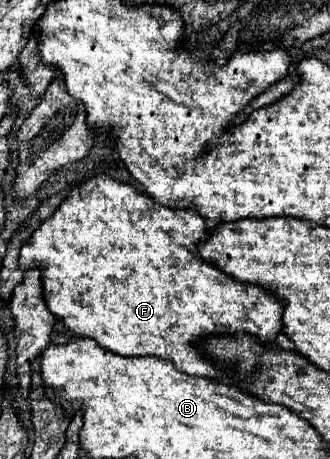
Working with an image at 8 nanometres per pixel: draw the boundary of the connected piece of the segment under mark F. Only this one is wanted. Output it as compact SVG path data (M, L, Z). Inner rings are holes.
M100 173L100 175L92 175L80 183L74 183L72 187L76 187L78 191L70 191L68 197L60 203L60 207L54 211L52 219L44 221L34 233L32 237L22 245L20 249L20 259L18 259L18 267L22 271L28 269L38 269L42 273L42 287L44 287L44 299L46 305L50 309L52 315L56 315L60 321L64 321L64 325L78 337L88 337L94 339L96 343L100 343L104 349L124 355L124 357L140 357L140 355L152 355L158 359L166 359L170 363L174 363L174 367L178 367L180 371L186 371L188 375L198 375L198 377L222 377L222 371L218 371L196 347L196 341L204 335L210 333L238 333L238 331L246 331L250 335L256 335L262 343L274 343L276 335L282 331L282 303L280 299L276 299L270 291L258 287L258 285L248 285L242 281L236 281L232 277L228 277L226 273L222 273L220 269L216 269L212 263L204 261L198 251L196 245L200 241L206 239L208 229L204 219L190 209L172 209L172 207L164 207L160 203L156 203L154 199L150 199L148 195L142 195L134 185L122 183L122 181L114 181L108 175Z

